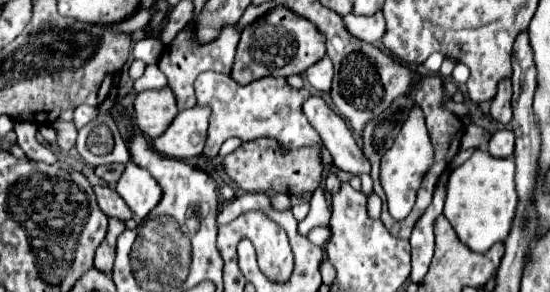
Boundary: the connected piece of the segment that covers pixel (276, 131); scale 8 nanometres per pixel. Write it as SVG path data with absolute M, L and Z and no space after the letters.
M205 71L195 81L195 93L199 105L211 105L211 123L209 137L203 149L205 157L215 157L219 147L229 137L239 137L243 141L259 137L275 137L285 149L295 149L303 145L321 143L317 131L309 125L307 117L301 111L303 101L311 95L307 89L293 89L285 79L279 77L261 77L249 85L235 83L229 75Z

